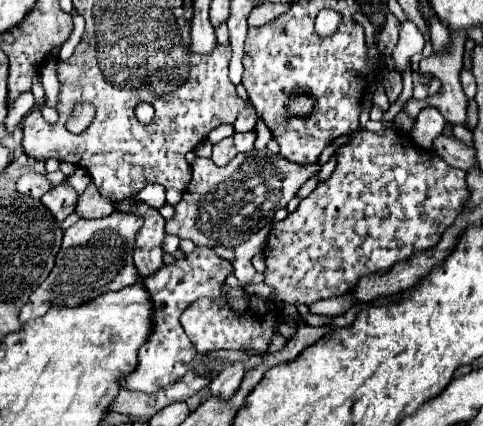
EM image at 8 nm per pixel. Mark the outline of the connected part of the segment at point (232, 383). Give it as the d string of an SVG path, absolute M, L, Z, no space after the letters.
M232 364L224 368L224 372L220 372L216 380L212 380L212 384L208 384L208 394L220 400L230 400L240 388L242 376L244 376L244 368L240 368L240 364Z

